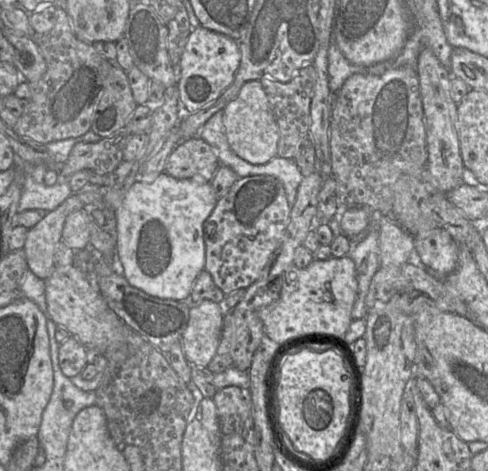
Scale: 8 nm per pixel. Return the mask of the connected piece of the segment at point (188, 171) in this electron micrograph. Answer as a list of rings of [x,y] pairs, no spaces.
[[[199,136],[182,140],[171,152],[165,172],[176,179],[211,182],[220,161],[213,148]]]

